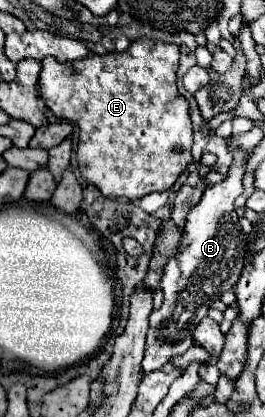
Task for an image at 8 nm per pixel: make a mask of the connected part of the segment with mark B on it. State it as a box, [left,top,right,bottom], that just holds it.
[142,145,246,375]

